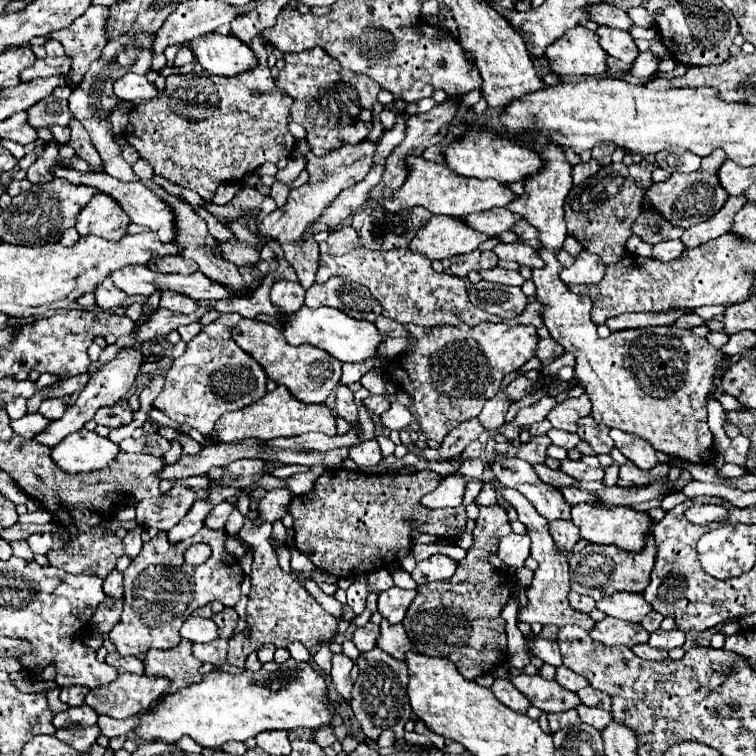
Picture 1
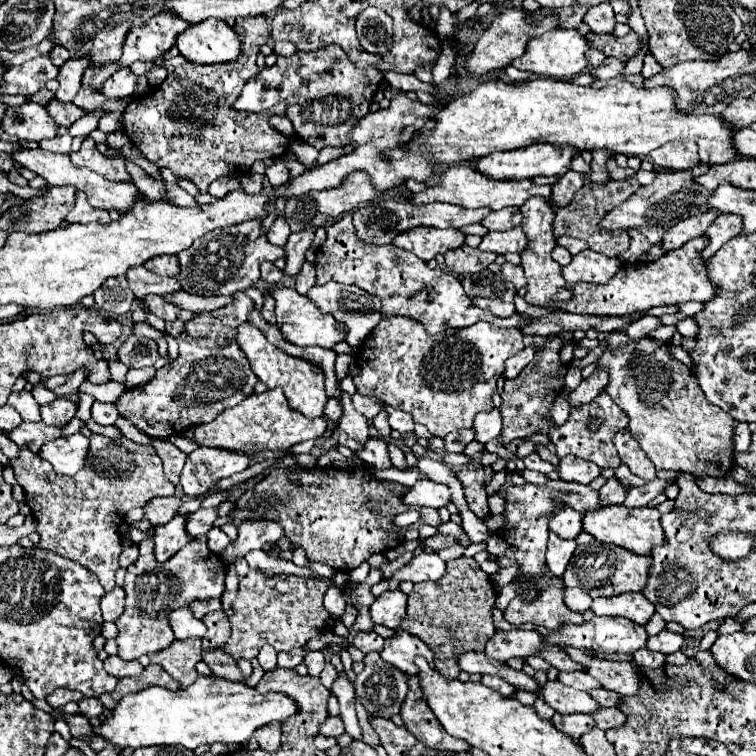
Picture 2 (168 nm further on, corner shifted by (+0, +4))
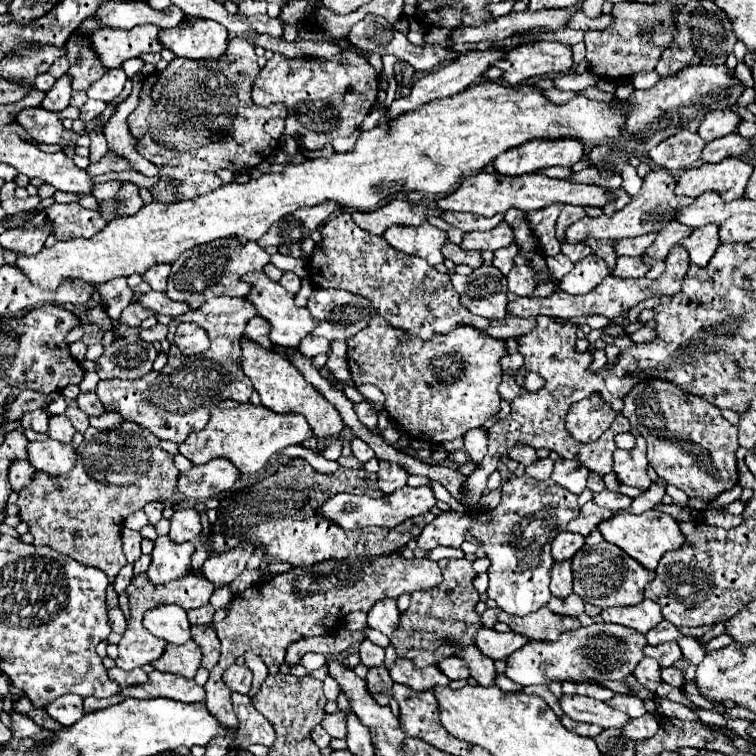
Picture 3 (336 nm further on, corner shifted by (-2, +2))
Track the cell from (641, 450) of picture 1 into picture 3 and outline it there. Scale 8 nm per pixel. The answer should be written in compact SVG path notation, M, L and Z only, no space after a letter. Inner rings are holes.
M632 429L632 435L636 437L636 447L632 451L616 449L614 451L614 475L618 483L622 485L632 485L638 489L648 489L652 485L650 477L646 475L648 459L646 459L646 441L644 437Z

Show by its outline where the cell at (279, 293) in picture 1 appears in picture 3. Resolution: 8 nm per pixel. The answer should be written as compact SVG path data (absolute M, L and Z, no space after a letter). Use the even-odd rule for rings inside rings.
M254 317L244 329L246 339L262 345L264 349L272 349L272 341L268 339L268 333L270 333L270 329L268 329L268 325L266 325L266 321L262 317Z

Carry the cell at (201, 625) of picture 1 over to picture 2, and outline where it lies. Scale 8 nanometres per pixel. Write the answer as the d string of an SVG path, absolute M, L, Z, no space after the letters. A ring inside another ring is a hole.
M188 607L176 609L170 613L170 627L174 631L176 639L188 639L188 637L204 637L206 625L192 615Z

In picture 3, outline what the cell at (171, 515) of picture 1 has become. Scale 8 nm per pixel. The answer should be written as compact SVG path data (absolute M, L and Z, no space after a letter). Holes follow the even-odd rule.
M158 501L144 505L144 513L148 515L148 521L150 521L152 525L162 519L162 509L164 509L164 503L158 503Z

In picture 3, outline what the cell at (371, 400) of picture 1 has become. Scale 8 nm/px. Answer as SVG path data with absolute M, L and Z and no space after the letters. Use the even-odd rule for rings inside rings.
M356 403L354 411L356 411L356 415L358 415L362 425L366 425L368 429L376 429L378 413L372 409L372 405L368 405L368 403Z

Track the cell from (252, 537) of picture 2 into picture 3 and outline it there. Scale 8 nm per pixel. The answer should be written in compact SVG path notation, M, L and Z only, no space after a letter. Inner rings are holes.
M252 545L246 549L232 549L226 553L212 553L204 563L204 577L216 587L230 585L246 567L246 561L252 557Z

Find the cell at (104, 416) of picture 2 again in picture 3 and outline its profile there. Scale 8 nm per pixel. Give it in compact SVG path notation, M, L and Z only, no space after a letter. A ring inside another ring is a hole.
M80 391L80 395L76 397L76 403L78 407L86 413L86 415L104 415L106 411L102 409L102 403L100 399L96 397L96 393L88 393L88 391Z

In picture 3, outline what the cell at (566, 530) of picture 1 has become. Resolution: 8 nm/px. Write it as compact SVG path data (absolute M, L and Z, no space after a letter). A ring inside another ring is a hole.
M570 561L556 563L552 567L552 583L550 591L554 597L568 597L572 595L572 571L570 571Z

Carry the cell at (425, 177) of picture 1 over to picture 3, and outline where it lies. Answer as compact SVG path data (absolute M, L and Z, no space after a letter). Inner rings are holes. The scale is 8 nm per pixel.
M476 173L462 179L460 187L454 193L446 195L444 199L438 199L436 205L444 211L452 209L452 211L464 211L464 213L474 213L482 217L494 217L496 213L506 213L508 209L520 209L524 213L530 213L536 209L544 209L552 203L602 207L610 203L614 197L616 195L612 191L600 185L578 185L566 179L550 179L546 175L536 175L536 173L528 173L522 177L506 177L500 173Z

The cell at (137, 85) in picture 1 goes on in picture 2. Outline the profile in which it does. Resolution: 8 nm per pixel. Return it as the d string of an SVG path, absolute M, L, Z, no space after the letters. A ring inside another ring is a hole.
M126 67L116 71L104 85L102 85L102 93L110 99L124 99L124 97L132 97L134 89L138 85L138 77Z

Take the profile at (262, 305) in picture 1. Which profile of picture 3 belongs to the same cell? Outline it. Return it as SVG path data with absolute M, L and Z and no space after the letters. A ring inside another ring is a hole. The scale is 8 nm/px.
M150 291L146 295L140 295L136 299L138 305L146 307L146 309L152 309L156 315L170 315L170 317L178 317L186 311L190 311L188 305L182 305L178 301L172 301L166 297L166 293L156 293L156 291Z

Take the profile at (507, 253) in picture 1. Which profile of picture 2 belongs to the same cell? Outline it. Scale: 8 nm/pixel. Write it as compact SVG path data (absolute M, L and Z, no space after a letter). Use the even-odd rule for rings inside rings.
M514 227L512 231L504 233L488 233L486 237L482 237L478 249L506 255L506 253L522 253L524 247L528 247L528 239L520 227Z

